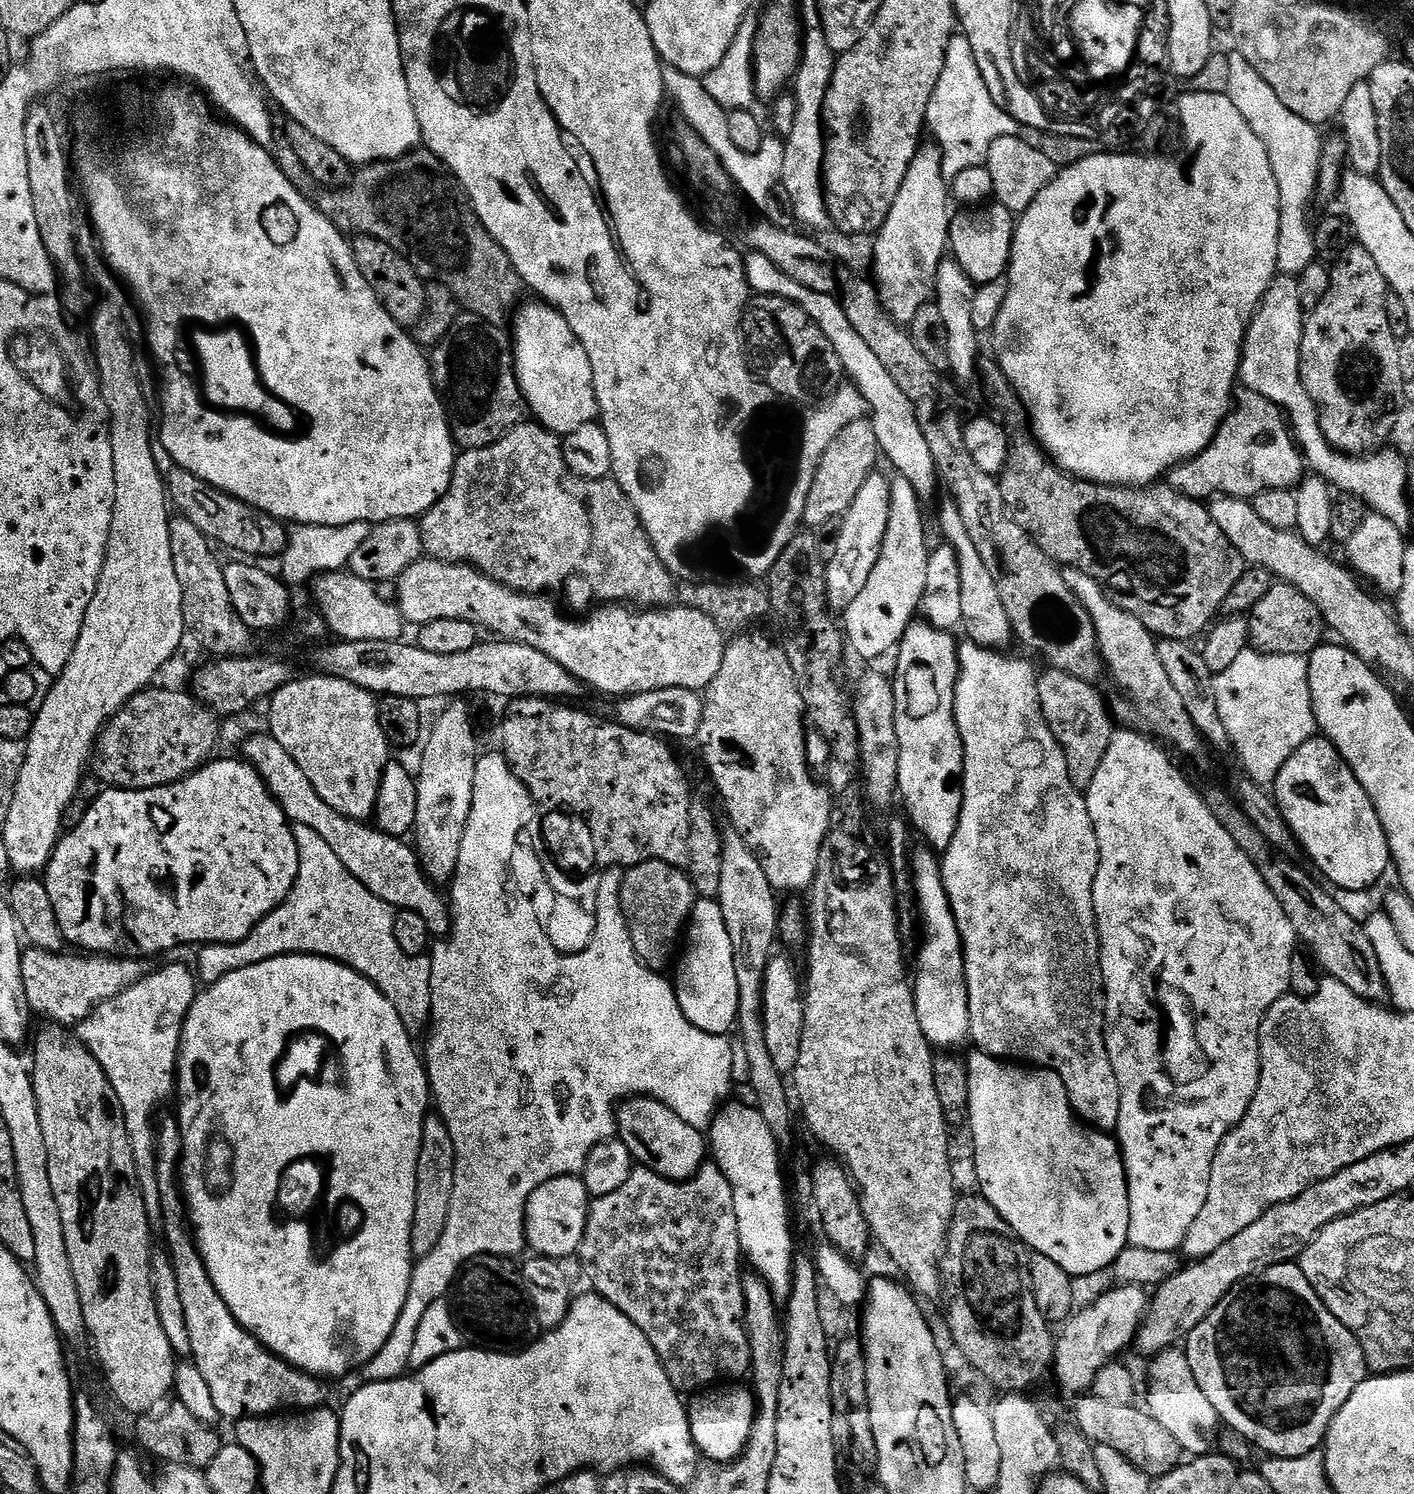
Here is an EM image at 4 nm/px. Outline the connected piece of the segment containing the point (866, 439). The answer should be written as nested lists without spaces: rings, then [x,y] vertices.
[[[871,419],[850,422],[838,438],[830,444],[830,450],[822,458],[818,474],[814,476],[814,486],[810,486],[810,498],[806,500],[804,524],[809,529],[819,530],[822,522],[830,522],[830,518],[841,518],[850,510],[854,498],[858,498],[858,490],[866,478],[877,471],[876,463],[881,463],[882,453],[878,446],[878,434],[874,434]]]

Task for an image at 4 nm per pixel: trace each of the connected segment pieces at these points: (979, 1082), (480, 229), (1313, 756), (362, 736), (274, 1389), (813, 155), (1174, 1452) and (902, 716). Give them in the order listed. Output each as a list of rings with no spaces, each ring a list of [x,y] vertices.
[[[972,1050],[966,1063],[970,1078],[967,1127],[972,1128],[979,1195],[1006,1218],[1029,1250],[1058,1263],[1069,1276],[1092,1276],[1103,1268],[1111,1269],[1129,1245],[1130,1234],[1128,1179],[1115,1135],[1098,1131],[1076,1115],[1062,1078],[1049,1068],[1009,1062],[979,1050]]]
[[[417,150],[398,160],[363,165],[353,175],[350,187],[341,191],[339,196],[338,227],[341,232],[353,237],[373,236],[394,246],[394,250],[408,257],[425,281],[449,288],[461,309],[465,313],[473,312],[476,320],[504,326],[513,319],[521,303],[520,291],[525,291],[526,285],[516,273],[506,250],[502,250],[502,246],[498,246],[498,242],[494,242],[492,235],[482,226],[478,214],[472,209],[471,200],[456,177],[434,153]]]
[[[1317,734],[1311,740],[1302,742],[1298,750],[1286,758],[1286,766],[1282,766],[1274,785],[1274,799],[1282,817],[1296,836],[1303,855],[1308,855],[1316,863],[1315,871],[1329,885],[1334,884],[1332,886],[1337,889],[1367,892],[1375,889],[1375,884],[1383,878],[1387,868],[1389,871],[1390,853],[1382,822],[1378,822],[1378,814],[1366,790],[1362,790],[1362,782],[1354,778],[1350,766],[1341,758],[1340,751],[1323,735]]]
[[[311,675],[305,680],[294,678],[270,697],[268,732],[298,762],[322,802],[352,820],[371,821],[376,815],[384,767],[390,762],[377,697],[342,678]]]
[[[175,1115],[168,1116],[158,1124],[156,1134],[156,1165],[158,1166],[158,1194],[162,1194],[162,1210],[164,1211],[164,1234],[163,1243],[166,1242],[166,1251],[172,1265],[174,1274],[178,1274],[178,1291],[182,1297],[182,1307],[186,1314],[187,1333],[190,1334],[190,1357],[191,1363],[202,1370],[202,1378],[206,1378],[210,1386],[210,1395],[214,1398],[214,1406],[218,1406],[218,1414],[225,1421],[235,1422],[244,1420],[248,1416],[271,1416],[273,1414],[284,1414],[289,1410],[307,1410],[309,1408],[323,1408],[329,1403],[328,1388],[323,1379],[303,1372],[295,1368],[293,1364],[287,1364],[285,1360],[275,1356],[258,1338],[254,1338],[230,1314],[230,1306],[222,1302],[222,1294],[214,1286],[210,1274],[204,1265],[202,1254],[196,1248],[196,1237],[190,1227],[188,1210],[184,1203],[184,1193],[180,1182],[180,1161],[184,1155],[182,1146],[182,1134],[180,1133],[180,1122]]]
[[[819,26],[803,33],[804,56],[800,59],[800,68],[796,71],[794,81],[794,97],[798,104],[797,122],[794,132],[790,134],[787,143],[787,173],[783,188],[790,194],[794,202],[797,221],[801,225],[809,224],[812,228],[820,228],[829,223],[828,207],[824,201],[824,185],[822,169],[824,166],[824,142],[826,133],[822,113],[824,99],[832,81],[832,72],[836,68],[837,57],[831,46],[826,42],[824,31]]]
[[[1093,1394],[1079,1397],[1075,1404],[1074,1423],[1085,1438],[1094,1445],[1101,1444],[1110,1446],[1110,1450],[1118,1450],[1126,1462],[1138,1466],[1138,1470],[1145,1472],[1149,1478],[1170,1474],[1185,1459],[1186,1453],[1180,1448],[1177,1439],[1143,1407],[1136,1408],[1135,1403],[1123,1405],[1119,1402],[1106,1402]]]
[[[913,622],[900,639],[895,649],[896,676],[892,680],[892,689],[896,699],[896,725],[898,726],[898,789],[899,799],[904,799],[907,819],[912,819],[911,827],[920,831],[923,843],[927,847],[943,854],[950,842],[954,842],[954,830],[958,830],[960,811],[964,801],[964,751],[962,738],[954,716],[954,694],[956,679],[960,673],[960,649],[958,640],[952,632],[942,632],[927,622]]]

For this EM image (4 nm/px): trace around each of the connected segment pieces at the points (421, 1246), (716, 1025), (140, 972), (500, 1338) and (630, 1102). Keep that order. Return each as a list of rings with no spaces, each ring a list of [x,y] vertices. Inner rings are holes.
[[[432,1114],[424,1121],[422,1130],[422,1150],[418,1154],[416,1171],[416,1197],[414,1198],[414,1222],[410,1230],[413,1257],[430,1254],[438,1246],[438,1238],[446,1230],[446,1218],[450,1218],[450,1198],[454,1198],[454,1174],[456,1173],[456,1155],[450,1130],[440,1119]]]
[[[697,899],[679,960],[674,991],[682,1014],[686,1014],[688,1021],[706,1034],[728,1036],[731,1028],[733,1031],[738,1024],[738,974],[734,974],[734,946],[730,942],[730,930],[726,930],[726,918],[722,918],[716,900]]]
[[[25,947],[22,952],[22,982],[26,988],[26,1002],[31,1006],[37,1017],[53,1016],[55,1023],[60,1026],[76,1026],[92,1013],[93,1008],[104,1000],[114,998],[146,975],[145,961],[140,958],[113,958],[107,954],[76,954],[68,956],[47,952],[41,948]]]
[[[476,1256],[461,1266],[452,1279],[446,1299],[452,1307],[454,1322],[469,1345],[494,1352],[519,1352],[521,1348],[529,1348],[541,1335],[521,1269],[512,1264],[515,1263],[511,1259],[502,1256]]]
[[[649,1096],[631,1097],[617,1107],[616,1130],[618,1139],[630,1150],[633,1161],[639,1167],[654,1170],[667,1180],[690,1180],[696,1171],[706,1162],[710,1144],[701,1129],[682,1122],[670,1106],[658,1102]]]

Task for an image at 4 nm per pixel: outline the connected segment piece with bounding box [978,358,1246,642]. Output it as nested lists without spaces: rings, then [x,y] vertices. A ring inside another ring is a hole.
[[[981,359],[978,372],[982,380],[984,376],[984,400],[992,407],[991,415],[1008,435],[1008,465],[1004,467],[1000,489],[1006,510],[1014,522],[1030,534],[1051,560],[1064,568],[1082,570],[1111,589],[1118,597],[1120,608],[1134,614],[1134,618],[1138,618],[1153,636],[1160,640],[1192,642],[1196,635],[1207,633],[1213,621],[1221,615],[1230,590],[1234,590],[1246,567],[1242,554],[1238,554],[1234,546],[1230,546],[1230,538],[1218,530],[1218,522],[1214,522],[1207,507],[1201,501],[1169,488],[1164,482],[1137,490],[1091,484],[1089,480],[1069,476],[1052,463],[1048,453],[1040,447],[1024,404],[995,359]]]

